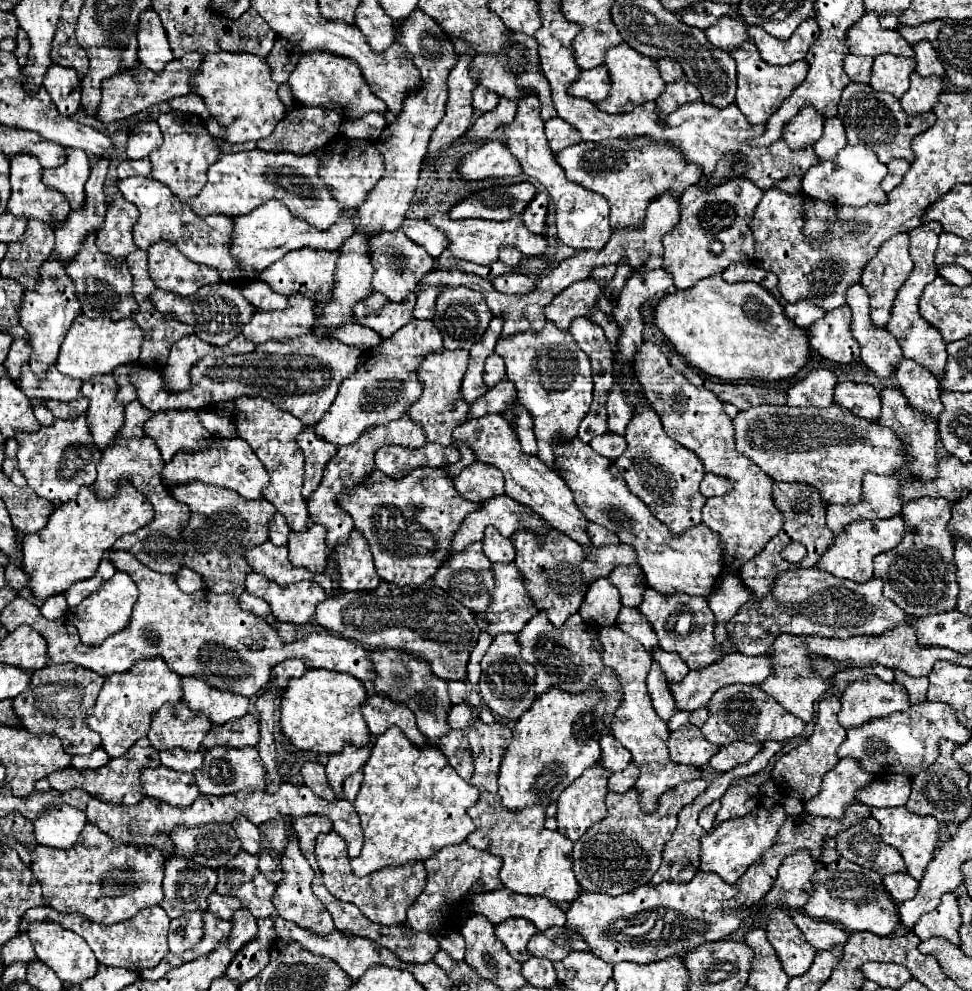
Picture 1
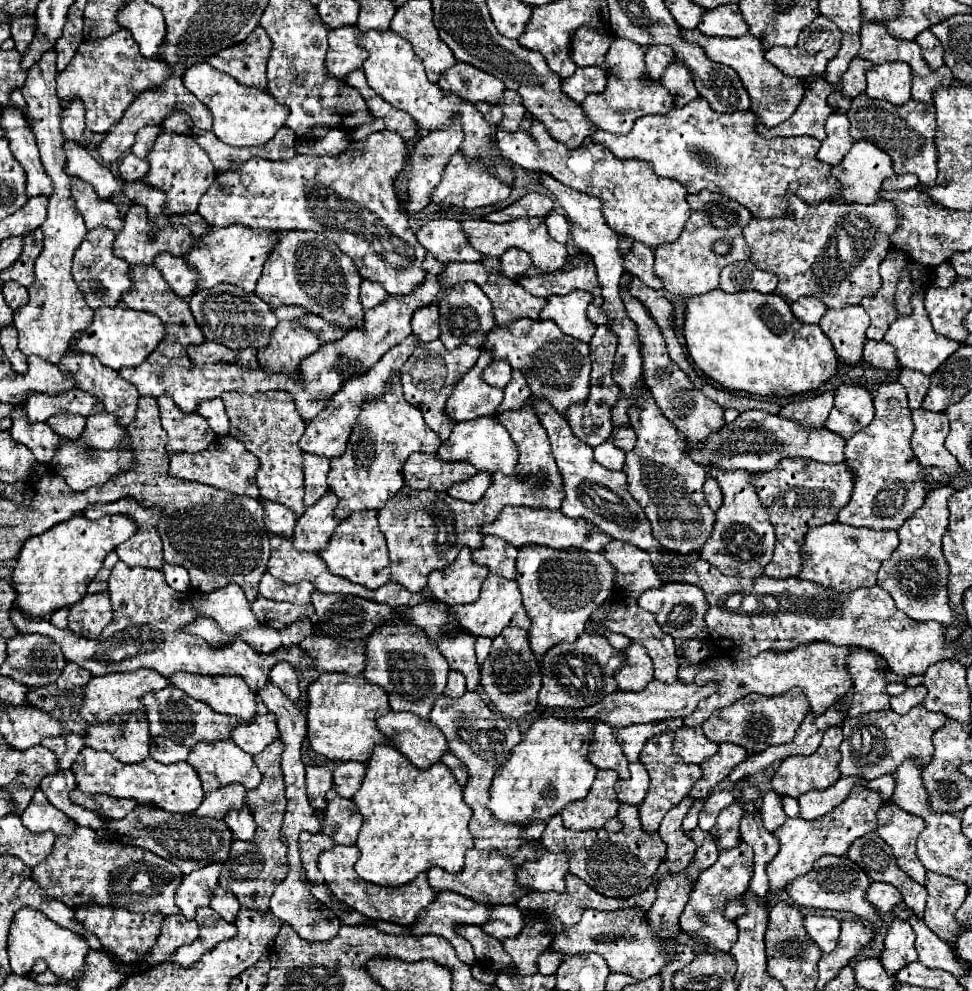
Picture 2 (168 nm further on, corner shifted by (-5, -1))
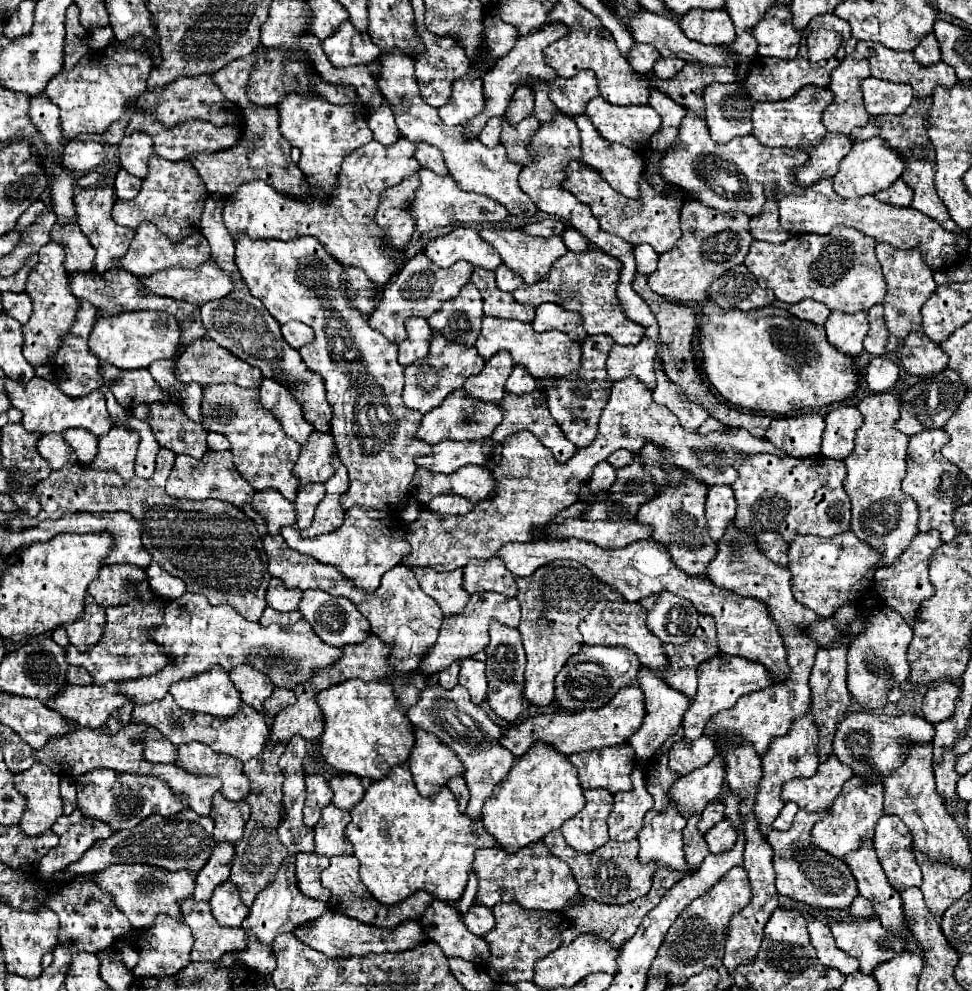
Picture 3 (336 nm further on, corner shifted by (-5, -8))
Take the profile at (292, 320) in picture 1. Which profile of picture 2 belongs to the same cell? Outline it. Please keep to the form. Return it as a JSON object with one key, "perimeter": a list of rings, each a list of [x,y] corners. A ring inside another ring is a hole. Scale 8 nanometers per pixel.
{"perimeter":[[[283,320],[277,324],[275,332],[271,332],[271,344],[257,350],[257,358],[261,366],[267,366],[273,372],[295,374],[299,362],[317,348],[319,336],[315,336],[311,328],[299,324],[299,320]]]}

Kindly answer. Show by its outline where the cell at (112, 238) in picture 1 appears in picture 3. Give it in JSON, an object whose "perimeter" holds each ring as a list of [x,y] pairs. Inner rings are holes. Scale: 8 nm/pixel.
{"perimeter":[[[143,223],[137,231],[135,231],[135,239],[131,243],[131,249],[127,251],[127,255],[121,259],[123,269],[127,269],[129,273],[141,277],[141,275],[153,275],[155,271],[161,269],[169,269],[169,267],[183,267],[183,269],[195,269],[201,263],[205,263],[211,257],[211,249],[207,239],[201,233],[195,233],[191,237],[187,237],[181,243],[171,243],[167,237],[163,237],[153,223]]]}

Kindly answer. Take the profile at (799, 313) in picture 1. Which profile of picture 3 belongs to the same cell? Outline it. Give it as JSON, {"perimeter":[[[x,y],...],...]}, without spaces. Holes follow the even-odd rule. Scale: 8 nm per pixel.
{"perimeter":[[[803,299],[795,305],[789,307],[789,313],[799,317],[799,319],[805,319],[805,321],[811,321],[811,323],[817,323],[817,325],[823,325],[829,317],[829,309],[819,303],[819,301],[813,301],[813,299]]]}

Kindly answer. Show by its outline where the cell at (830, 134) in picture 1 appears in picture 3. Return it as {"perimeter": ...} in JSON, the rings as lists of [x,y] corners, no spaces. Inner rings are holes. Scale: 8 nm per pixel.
{"perimeter":[[[827,133],[823,137],[823,143],[819,143],[815,151],[805,151],[809,155],[809,161],[795,169],[795,181],[801,183],[801,187],[809,187],[819,179],[833,177],[839,169],[841,159],[849,151],[851,151],[851,139],[847,139],[845,135]]]}

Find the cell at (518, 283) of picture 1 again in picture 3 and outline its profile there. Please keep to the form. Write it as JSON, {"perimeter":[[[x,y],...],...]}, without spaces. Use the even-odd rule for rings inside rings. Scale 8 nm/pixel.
{"perimeter":[[[569,251],[567,255],[563,255],[559,261],[551,265],[547,279],[533,285],[523,283],[513,291],[513,295],[515,295],[515,301],[527,303],[533,307],[539,307],[541,303],[547,303],[547,301],[555,305],[563,305],[567,311],[575,311],[581,315],[587,335],[603,333],[603,335],[609,335],[619,345],[637,345],[645,335],[639,323],[627,319],[615,295],[615,287],[619,283],[619,271],[621,271],[619,259],[603,251],[587,251],[587,253]]]}

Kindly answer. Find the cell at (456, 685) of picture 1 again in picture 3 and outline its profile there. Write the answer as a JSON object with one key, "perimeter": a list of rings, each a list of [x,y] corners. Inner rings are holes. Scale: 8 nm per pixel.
{"perimeter":[[[453,663],[451,667],[447,667],[447,669],[443,669],[437,677],[439,677],[439,685],[441,687],[445,687],[445,689],[451,689],[451,687],[455,687],[459,681],[457,681],[457,677],[459,677],[459,669],[461,669],[461,665],[459,663]]]}

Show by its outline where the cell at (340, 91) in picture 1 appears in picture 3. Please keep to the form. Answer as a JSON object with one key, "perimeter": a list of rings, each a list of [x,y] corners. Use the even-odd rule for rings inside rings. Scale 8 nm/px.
{"perimeter":[[[347,21],[337,31],[325,39],[323,51],[331,65],[349,67],[349,65],[369,65],[379,57],[379,47],[371,43],[369,33],[355,31],[355,27]]]}

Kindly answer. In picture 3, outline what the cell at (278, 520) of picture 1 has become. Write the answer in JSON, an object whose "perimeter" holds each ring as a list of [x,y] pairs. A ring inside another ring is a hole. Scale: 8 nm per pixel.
{"perimeter":[[[257,491],[251,501],[253,509],[265,517],[269,533],[279,533],[285,525],[295,525],[295,507],[291,501],[283,499],[279,491]]]}

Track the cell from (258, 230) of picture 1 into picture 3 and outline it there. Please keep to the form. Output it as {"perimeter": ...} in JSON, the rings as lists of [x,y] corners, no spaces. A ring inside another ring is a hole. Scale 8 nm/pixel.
{"perimeter":[[[209,259],[207,263],[203,263],[197,269],[165,269],[165,271],[157,271],[155,275],[149,277],[139,277],[143,283],[143,289],[151,295],[161,295],[161,297],[171,297],[171,299],[179,299],[185,303],[193,303],[193,305],[205,305],[207,301],[215,301],[215,299],[223,299],[225,295],[229,295],[233,291],[233,281],[213,263],[213,259]]]}

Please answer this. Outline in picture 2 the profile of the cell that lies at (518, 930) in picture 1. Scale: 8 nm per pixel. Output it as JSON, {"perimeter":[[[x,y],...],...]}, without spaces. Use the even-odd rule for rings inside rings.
{"perimeter":[[[495,906],[491,912],[491,920],[481,926],[489,936],[497,940],[515,938],[523,930],[523,914],[521,910],[513,906]]]}

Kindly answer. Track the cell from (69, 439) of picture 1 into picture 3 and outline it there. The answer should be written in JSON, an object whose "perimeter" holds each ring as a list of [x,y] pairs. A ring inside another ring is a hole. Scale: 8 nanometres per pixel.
{"perimeter":[[[113,425],[111,431],[99,437],[99,453],[91,467],[113,469],[123,479],[131,479],[135,475],[135,455],[139,447],[139,433],[127,427]]]}

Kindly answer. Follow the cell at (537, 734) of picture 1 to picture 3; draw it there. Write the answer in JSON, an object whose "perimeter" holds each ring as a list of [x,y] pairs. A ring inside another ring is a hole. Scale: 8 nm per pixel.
{"perimeter":[[[535,743],[509,771],[507,779],[495,787],[493,795],[483,805],[483,825],[495,837],[497,845],[515,853],[521,847],[541,841],[549,831],[559,829],[567,819],[585,807],[583,789],[577,781],[577,769],[569,759],[553,747]]]}

